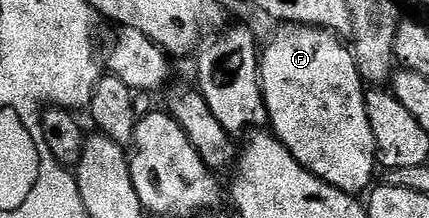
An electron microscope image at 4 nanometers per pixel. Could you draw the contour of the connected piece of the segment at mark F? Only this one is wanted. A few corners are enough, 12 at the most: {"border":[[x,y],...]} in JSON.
{"border":[[285,23],[259,57],[272,132],[344,193],[374,184],[352,48]]}

